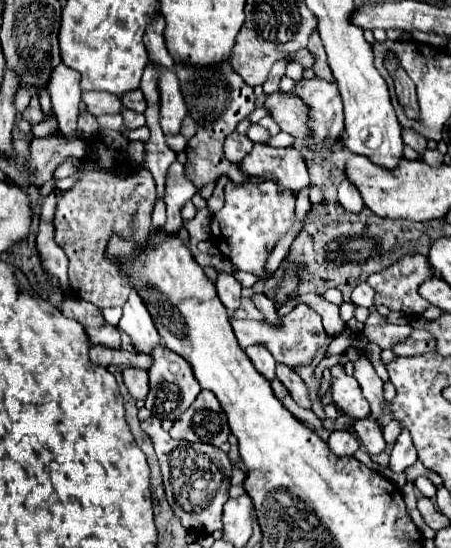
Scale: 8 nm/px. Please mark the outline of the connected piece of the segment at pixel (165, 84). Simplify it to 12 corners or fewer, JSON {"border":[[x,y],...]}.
{"border":[[159,69],[159,115],[163,133],[179,133],[187,107],[179,79]]}

